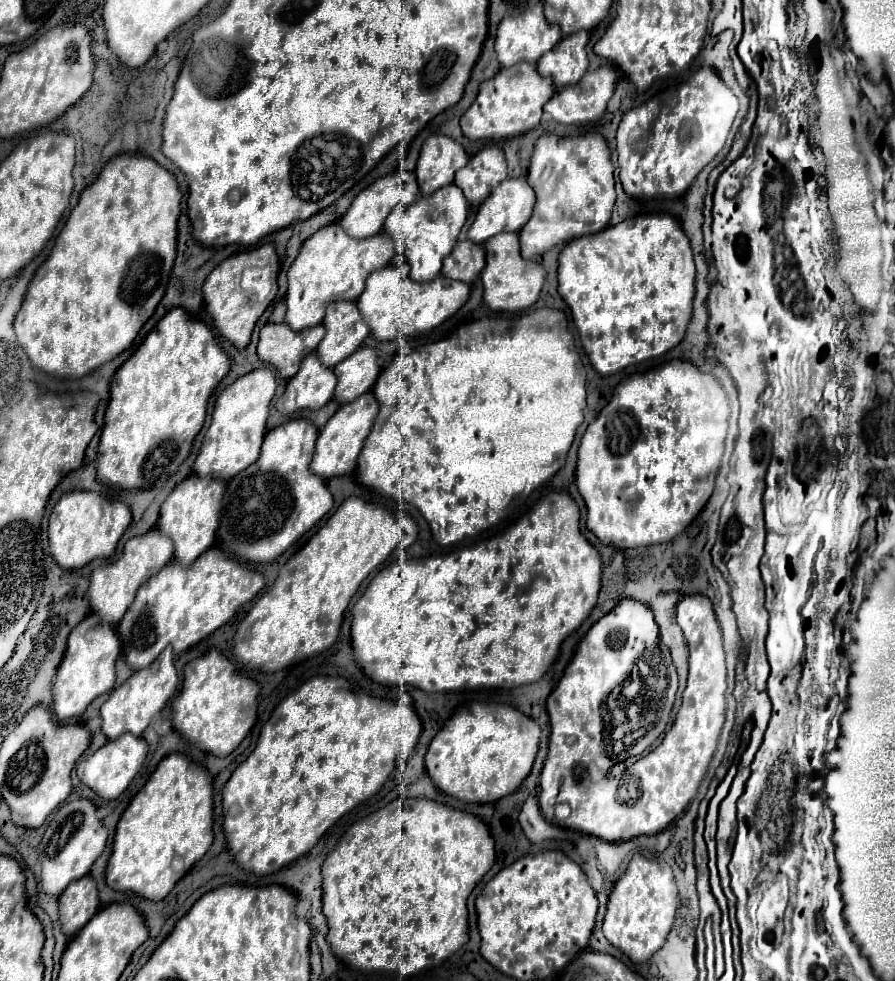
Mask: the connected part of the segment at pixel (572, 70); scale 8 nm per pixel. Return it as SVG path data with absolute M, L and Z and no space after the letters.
M588 31L562 37L542 59L538 59L538 71L544 77L552 77L556 87L576 85L588 69Z

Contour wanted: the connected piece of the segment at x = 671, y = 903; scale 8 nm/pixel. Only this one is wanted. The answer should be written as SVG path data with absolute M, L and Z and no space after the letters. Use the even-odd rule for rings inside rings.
M636 853L626 873L614 883L602 933L610 945L624 951L630 959L642 959L642 963L646 963L660 951L660 947L664 947L666 935L674 925L678 903L672 869L666 863L650 861Z

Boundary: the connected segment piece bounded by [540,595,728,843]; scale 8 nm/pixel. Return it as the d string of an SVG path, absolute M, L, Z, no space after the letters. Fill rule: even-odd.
M684 595L676 605L676 619L690 651L690 673L680 711L662 743L628 765L620 775L602 773L602 765L594 759L594 747L602 747L602 699L630 675L638 655L650 647L650 631L656 631L654 613L646 603L622 599L608 615L594 623L578 645L576 655L546 701L552 731L550 751L540 777L540 811L548 823L616 843L662 833L694 799L716 753L724 725L726 661L722 631L706 595ZM558 803L568 803L572 809L564 821L554 817Z

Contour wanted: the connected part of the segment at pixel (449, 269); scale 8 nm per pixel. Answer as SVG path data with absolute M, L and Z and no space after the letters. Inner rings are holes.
M464 239L458 241L454 245L454 251L444 259L442 275L446 275L448 279L460 279L472 283L474 279L478 279L484 265L486 265L484 247L472 243L470 239Z

